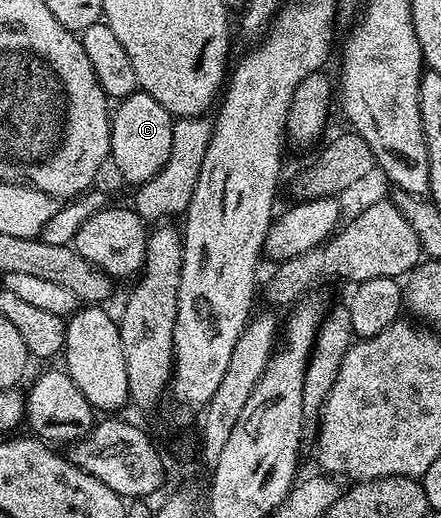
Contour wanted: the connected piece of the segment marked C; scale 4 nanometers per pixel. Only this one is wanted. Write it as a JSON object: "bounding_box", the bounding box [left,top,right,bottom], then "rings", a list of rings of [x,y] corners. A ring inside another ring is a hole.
{"bounding_box":[110,91,174,187],"rings":[[[142,91],[131,93],[117,105],[120,106],[117,109],[115,106],[114,112],[111,114],[112,152],[110,161],[111,164],[116,164],[117,171],[132,184],[132,187],[139,187],[154,175],[158,175],[158,171],[162,171],[166,159],[170,159],[170,139],[172,138],[174,118],[166,111],[166,107],[162,107],[162,103],[158,103],[158,99],[154,99]]]}

